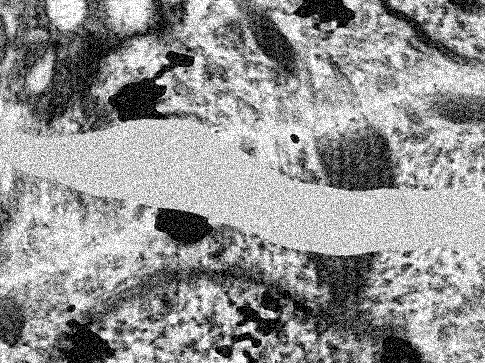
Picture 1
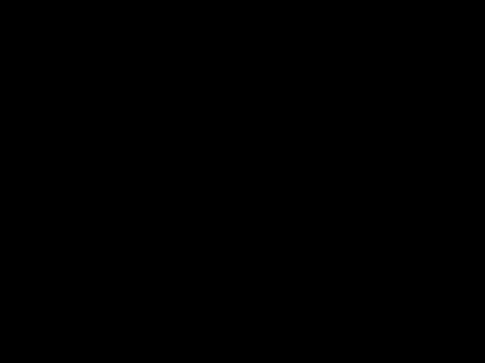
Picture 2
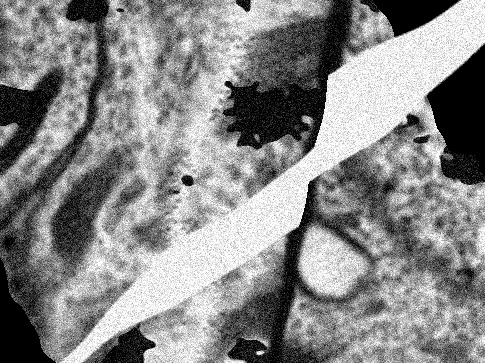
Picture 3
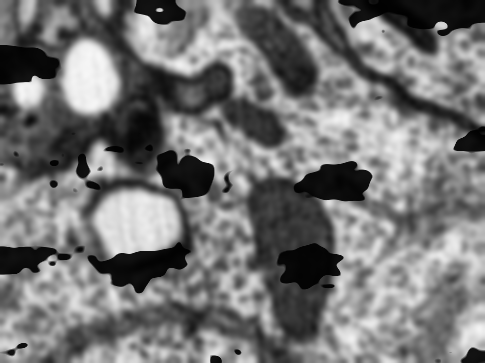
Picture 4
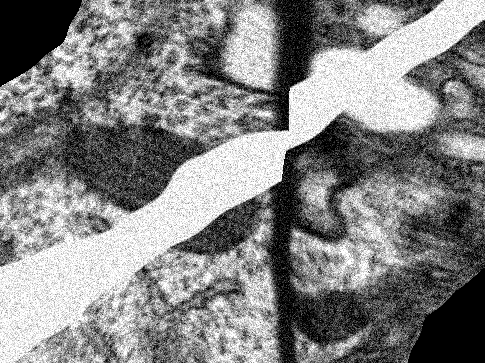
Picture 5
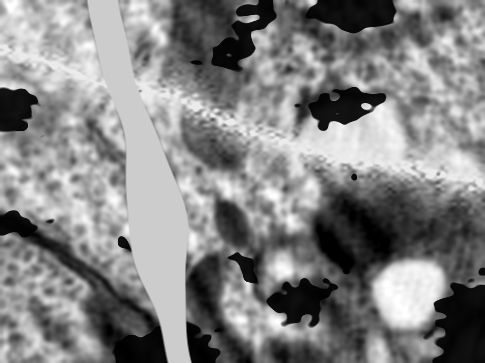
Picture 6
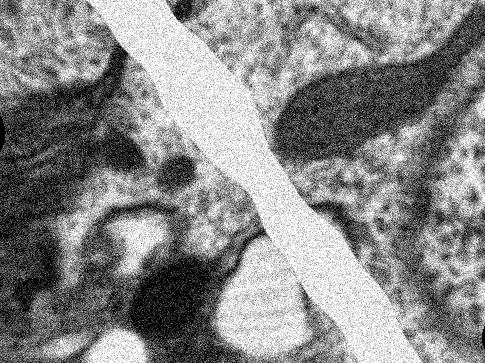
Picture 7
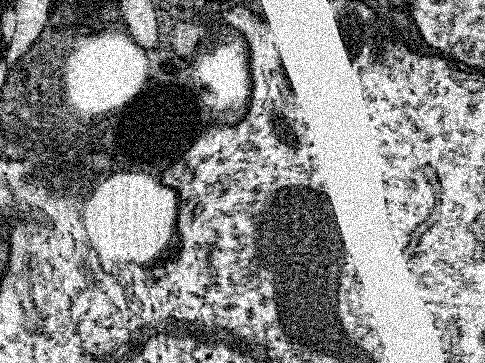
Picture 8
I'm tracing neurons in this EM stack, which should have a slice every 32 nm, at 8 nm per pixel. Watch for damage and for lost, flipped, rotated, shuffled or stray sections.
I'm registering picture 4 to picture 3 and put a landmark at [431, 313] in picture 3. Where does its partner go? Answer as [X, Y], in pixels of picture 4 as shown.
[50, 291]

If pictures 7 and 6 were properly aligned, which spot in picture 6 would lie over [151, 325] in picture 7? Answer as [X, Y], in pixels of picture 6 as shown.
[383, 247]

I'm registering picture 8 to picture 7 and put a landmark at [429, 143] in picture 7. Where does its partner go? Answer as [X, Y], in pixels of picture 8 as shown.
[251, 334]

